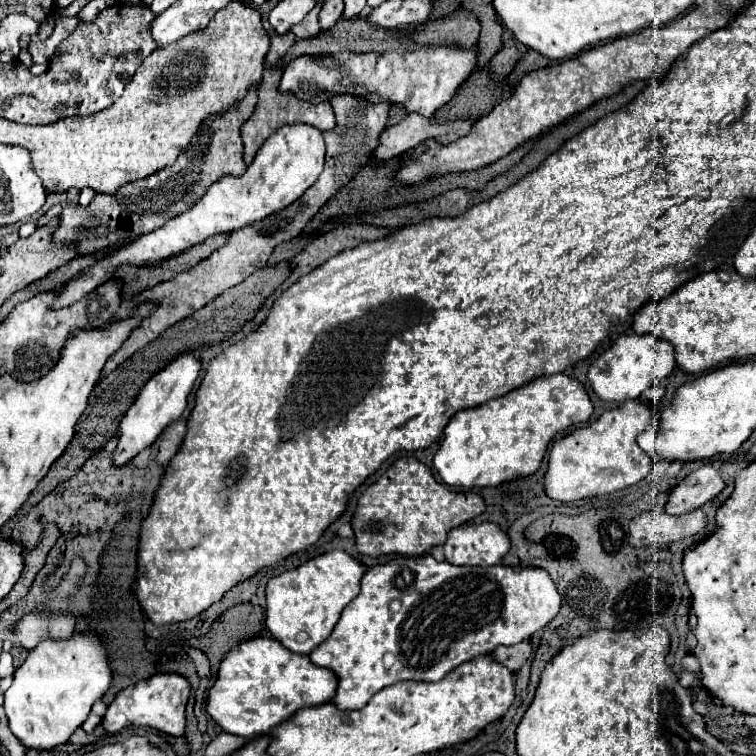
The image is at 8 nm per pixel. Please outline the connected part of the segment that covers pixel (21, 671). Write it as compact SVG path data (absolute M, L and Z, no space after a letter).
M73 633L71 641L41 641L15 671L13 685L5 691L5 713L13 735L27 749L51 751L67 743L91 713L97 699L111 683L109 661L101 639L93 633Z

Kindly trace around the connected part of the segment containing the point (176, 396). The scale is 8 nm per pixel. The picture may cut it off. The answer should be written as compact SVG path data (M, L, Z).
M185 353L183 357L177 357L173 363L169 363L163 371L159 371L147 381L147 385L141 389L135 403L131 405L131 409L123 415L119 423L119 433L117 433L119 441L117 441L117 449L113 457L115 467L127 465L139 451L153 445L155 439L171 421L177 421L181 417L181 413L187 407L187 395L199 375L199 369L201 369L201 363L193 355Z

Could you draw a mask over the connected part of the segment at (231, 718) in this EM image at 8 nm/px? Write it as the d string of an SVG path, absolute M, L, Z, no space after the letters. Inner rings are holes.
M255 637L255 639L247 639L247 641L239 643L237 647L233 647L227 653L227 657L221 661L217 679L215 679L213 687L209 689L205 709L207 709L207 715L225 733L239 735L245 739L255 739L255 737L261 737L263 733L267 733L267 729L271 725L279 725L279 721L285 721L287 717L291 717L291 713L295 713L307 705L319 705L319 703L331 701L331 697L335 695L335 689L337 689L337 677L331 671L313 665L309 661L309 657L299 657L297 653L287 653L287 649L283 649L283 645L279 645L279 641L275 641L273 637Z

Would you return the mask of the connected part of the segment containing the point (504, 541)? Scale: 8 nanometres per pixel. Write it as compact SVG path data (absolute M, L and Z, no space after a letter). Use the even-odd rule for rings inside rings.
M495 523L461 525L449 533L443 549L451 565L491 567L509 551L509 537Z

